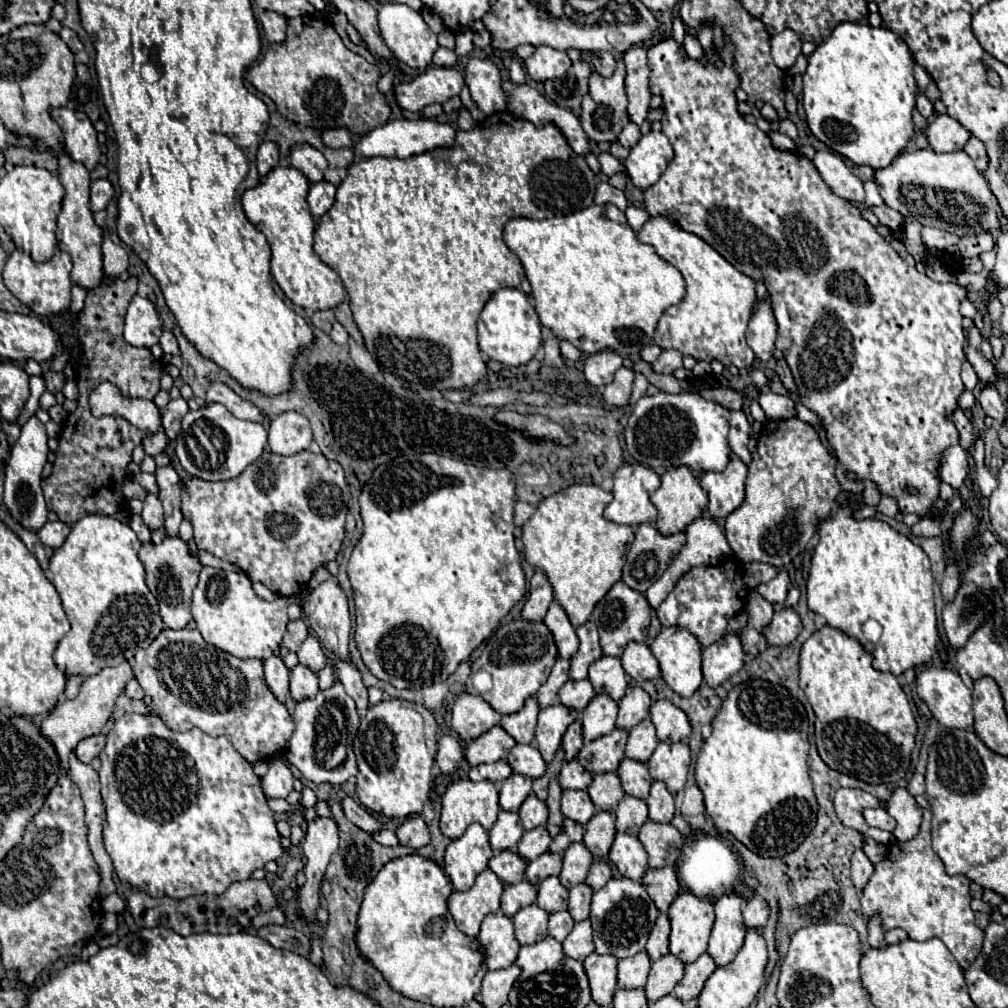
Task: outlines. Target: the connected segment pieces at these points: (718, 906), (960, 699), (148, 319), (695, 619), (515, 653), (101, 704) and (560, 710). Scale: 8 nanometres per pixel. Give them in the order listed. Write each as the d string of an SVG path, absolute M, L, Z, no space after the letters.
M723 895L715 901L715 925L711 931L707 953L719 967L731 963L743 945L747 933L741 917L743 903L745 901L739 895Z
M929 665L917 675L917 695L927 703L929 711L933 717L943 725L943 727L955 727L955 729L969 729L973 727L973 697L971 689L965 687L961 681L959 673L949 669L949 667L935 667Z
M135 295L129 303L125 317L125 341L133 347L153 347L159 343L161 319L155 311L155 305L147 297Z
M729 559L719 567L693 567L679 579L671 595L667 595L667 599L661 603L657 617L663 627L673 625L691 631L697 641L707 647L725 635L729 619L743 609L745 597L747 587L743 583L737 559Z
M525 619L509 621L507 625L501 625L487 641L481 651L481 655L473 661L471 671L487 671L493 677L493 687L487 693L477 693L477 689L469 683L465 685L471 695L481 695L497 713L511 715L519 711L527 697L533 697L537 689L547 681L547 675L551 673L551 667L557 661L557 647L553 641L551 631L545 627L545 623L531 623Z
M123 661L119 663L117 667L105 667L103 671L99 671L97 675L91 675L91 677L85 677L83 685L81 685L81 691L79 695L73 699L73 701L63 701L59 703L57 711L53 715L49 715L45 721L41 721L41 733L55 745L57 753L59 753L59 759L61 759L61 765L63 769L67 771L67 757L71 753L71 749L85 737L91 737L91 735L97 735L97 733L103 733L107 721L109 721L109 715L113 713L113 707L115 707L115 699L123 693L127 681L133 679L133 669L129 665L129 661Z
M555 703L555 705L539 711L535 743L537 743L537 749L541 751L541 757L545 759L545 763L549 763L553 759L555 751L561 745L561 737L563 737L565 729L575 719L577 719L577 711L561 705L561 703Z

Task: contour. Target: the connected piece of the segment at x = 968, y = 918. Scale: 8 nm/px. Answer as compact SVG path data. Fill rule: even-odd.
M923 809L923 821L919 833L905 843L893 843L889 857L885 857L881 863L875 865L875 873L871 875L869 883L865 885L861 893L861 913L865 919L869 919L873 913L879 913L883 919L883 929L901 927L909 933L909 939L915 941L927 941L931 937L937 937L945 943L945 947L951 951L951 955L957 959L957 963L967 969L975 957L979 955L983 947L985 933L973 923L973 911L969 907L971 895L969 895L969 879L963 875L947 875L943 869L941 859L931 849L931 811Z

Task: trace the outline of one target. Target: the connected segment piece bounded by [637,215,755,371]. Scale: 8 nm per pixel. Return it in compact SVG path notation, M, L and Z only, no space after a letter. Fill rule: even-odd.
M649 217L637 233L637 239L653 245L665 261L681 271L687 283L683 301L667 307L661 315L655 329L655 343L661 349L671 347L697 361L717 359L723 365L735 365L739 371L747 371L755 361L755 353L745 343L745 329L755 303L755 281L737 271L695 233L683 231L671 217Z

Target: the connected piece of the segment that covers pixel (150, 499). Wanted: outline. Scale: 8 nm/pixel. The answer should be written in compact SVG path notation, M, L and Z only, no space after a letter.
M147 493L145 501L143 501L141 517L143 517L143 521L145 521L145 525L147 525L149 529L163 527L163 505L161 505L161 501L159 501L157 495Z

